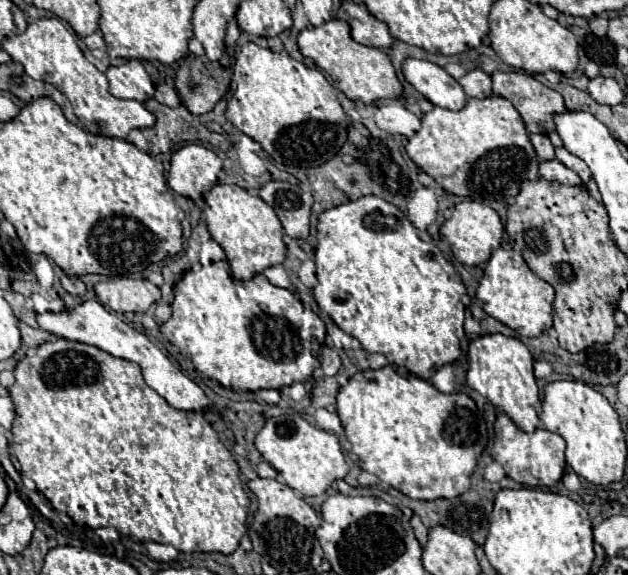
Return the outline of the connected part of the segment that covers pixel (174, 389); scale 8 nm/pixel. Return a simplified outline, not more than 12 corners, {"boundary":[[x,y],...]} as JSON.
{"boundary":[[97,299],[37,315],[41,329],[141,367],[175,409],[211,401],[141,331]]}

